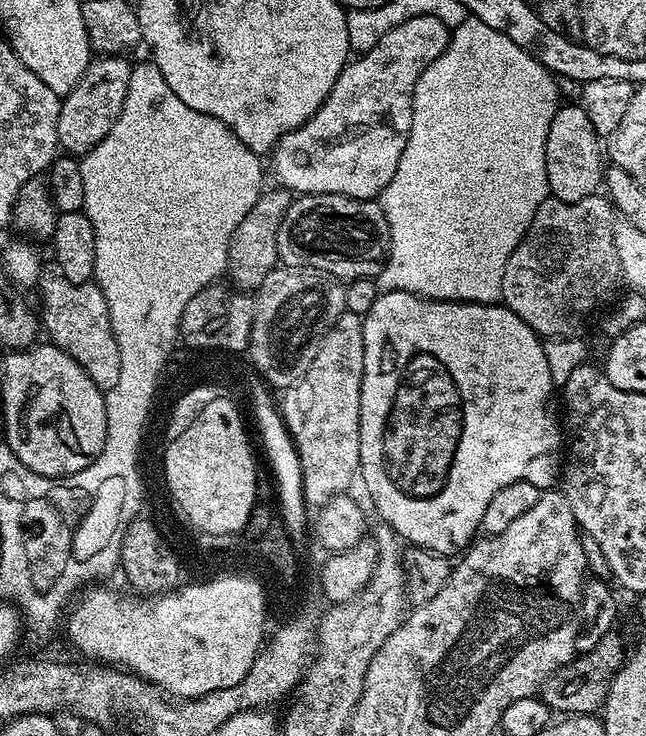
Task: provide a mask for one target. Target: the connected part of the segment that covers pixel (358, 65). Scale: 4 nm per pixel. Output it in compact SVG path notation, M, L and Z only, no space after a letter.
M430 16L412 17L409 21L402 22L401 25L387 30L386 34L383 34L373 49L357 55L355 59L345 64L342 74L338 74L338 82L334 82L334 90L326 98L326 102L322 102L319 110L305 124L298 126L290 134L283 136L276 143L276 147L272 149L270 153L272 168L270 164L270 172L271 175L272 172L276 175L275 183L287 188L293 194L311 194L313 196L318 194L342 194L350 198L358 198L359 200L376 200L380 193L386 190L390 178L394 178L394 170L398 170L398 158L402 158L402 150L406 150L406 138L410 134L410 122L412 121L414 86L418 82L422 70L426 70L426 66L430 66L430 62L434 62L446 51L449 39L450 29L442 21L439 21L438 18Z

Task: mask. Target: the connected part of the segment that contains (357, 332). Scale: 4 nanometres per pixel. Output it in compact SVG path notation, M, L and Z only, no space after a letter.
M345 311L330 326L326 338L314 354L314 362L302 374L298 382L283 389L279 397L279 411L285 426L292 436L293 446L301 460L304 479L304 503L319 510L326 502L349 491L352 479L357 479L360 471L360 399L362 398L362 366L364 365L364 321L356 313Z

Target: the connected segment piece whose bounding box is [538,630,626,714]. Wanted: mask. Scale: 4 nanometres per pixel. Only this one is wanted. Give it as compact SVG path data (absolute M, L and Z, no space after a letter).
M619 631L608 632L594 646L594 650L579 653L564 668L547 680L538 695L556 714L596 714L606 702L610 682L618 674L626 659L626 647L620 641Z

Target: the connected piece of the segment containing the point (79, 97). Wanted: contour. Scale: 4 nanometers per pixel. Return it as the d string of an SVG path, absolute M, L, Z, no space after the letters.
M97 55L82 78L78 78L74 90L62 97L58 114L58 145L67 155L83 158L98 146L98 142L102 142L102 138L106 138L106 134L110 134L110 126L114 126L118 114L122 114L122 102L126 102L126 90L130 90L133 67L133 61L128 61L123 55Z

